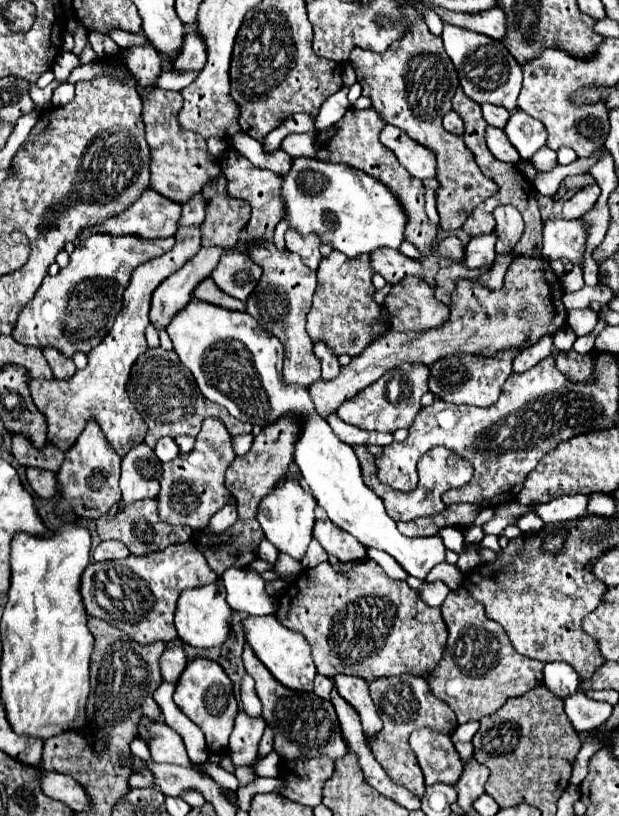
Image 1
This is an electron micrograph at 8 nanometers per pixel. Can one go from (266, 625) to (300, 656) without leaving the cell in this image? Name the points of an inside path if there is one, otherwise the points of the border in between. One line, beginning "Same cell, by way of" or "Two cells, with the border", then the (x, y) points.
Same cell, by way of (291, 658)

